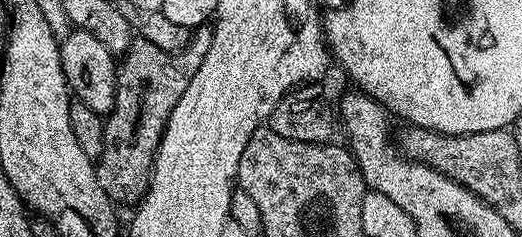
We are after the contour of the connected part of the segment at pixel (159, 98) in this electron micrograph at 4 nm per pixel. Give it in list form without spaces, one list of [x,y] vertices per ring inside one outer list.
[[[198,27],[192,35],[193,40],[186,51],[164,51],[159,44],[137,37],[129,50],[120,56],[115,105],[103,119],[105,148],[95,159],[99,185],[103,185],[103,193],[107,193],[114,204],[136,205],[149,188],[149,180],[153,177],[153,159],[165,126],[179,97],[183,97],[187,85],[191,85],[195,69],[199,69],[207,49],[211,49],[213,27]]]

